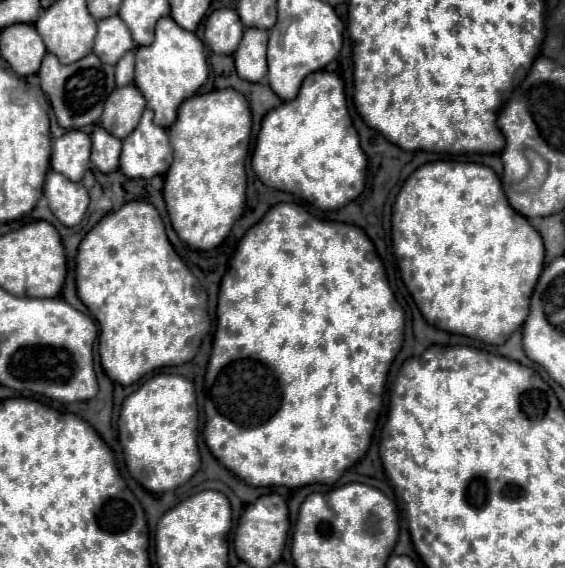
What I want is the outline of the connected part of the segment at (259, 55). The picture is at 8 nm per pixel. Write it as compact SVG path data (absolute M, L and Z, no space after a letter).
M259 28L245 30L241 44L233 54L237 74L243 80L261 82L267 76L267 58L265 58L267 38L269 38L267 30L259 30Z

